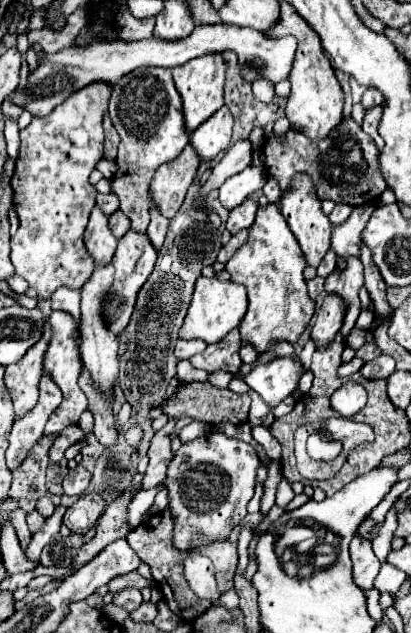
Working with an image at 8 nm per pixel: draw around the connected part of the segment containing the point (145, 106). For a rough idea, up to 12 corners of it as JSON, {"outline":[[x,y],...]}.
{"outline":[[172,69],[114,83],[112,191],[134,231],[150,181],[190,143]]}

